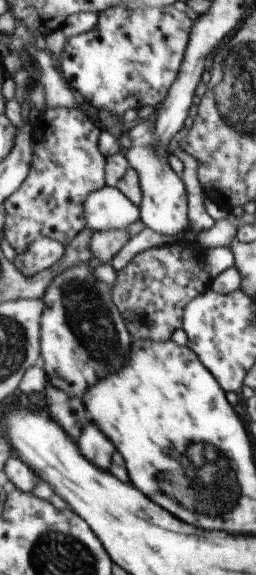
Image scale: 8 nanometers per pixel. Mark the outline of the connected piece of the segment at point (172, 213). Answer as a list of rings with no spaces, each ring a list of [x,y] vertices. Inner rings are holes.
[[[138,146],[130,148],[126,154],[128,168],[134,168],[138,178],[140,178],[140,188],[142,188],[142,202],[140,202],[140,220],[144,222],[146,228],[156,230],[158,234],[174,236],[176,232],[182,232],[186,224],[184,216],[184,206],[186,206],[186,196],[184,196],[184,184],[182,180],[172,172],[172,168],[166,164],[166,158],[156,152],[152,146]]]

